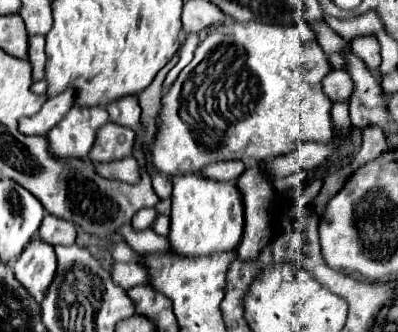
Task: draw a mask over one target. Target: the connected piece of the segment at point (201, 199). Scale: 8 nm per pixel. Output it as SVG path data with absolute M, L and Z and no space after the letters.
M200 174L176 176L172 178L172 182L174 192L172 192L172 214L168 234L170 252L178 256L198 258L238 248L242 240L244 210L234 182L214 182L202 178Z

